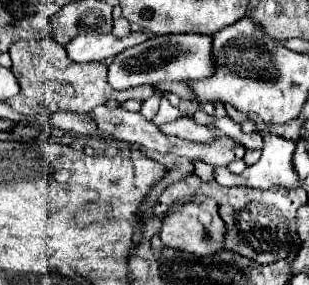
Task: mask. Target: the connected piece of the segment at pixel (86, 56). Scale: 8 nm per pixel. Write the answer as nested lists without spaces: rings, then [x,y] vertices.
[[[145,31],[131,33],[129,37],[123,37],[123,39],[119,39],[111,33],[107,33],[107,35],[77,35],[65,49],[67,49],[67,55],[77,63],[103,61],[107,57],[119,55],[123,49],[133,47],[135,43],[147,41],[149,37],[153,37],[153,35],[145,33]]]

